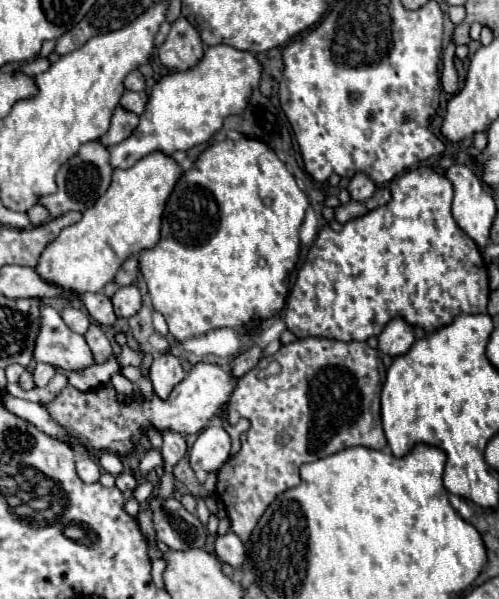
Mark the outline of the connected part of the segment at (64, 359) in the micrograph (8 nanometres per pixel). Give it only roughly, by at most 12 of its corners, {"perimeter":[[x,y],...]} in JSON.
{"perimeter":[[40,303],[34,359],[62,371],[94,365],[86,339]]}

